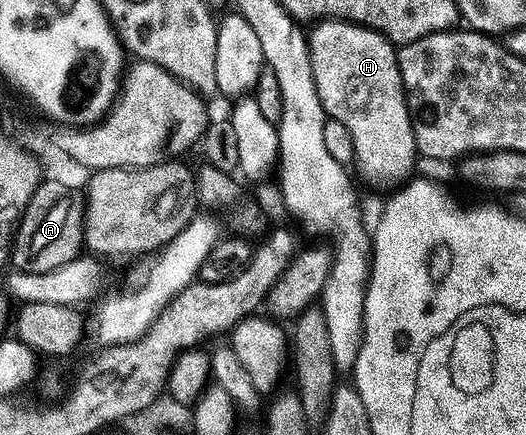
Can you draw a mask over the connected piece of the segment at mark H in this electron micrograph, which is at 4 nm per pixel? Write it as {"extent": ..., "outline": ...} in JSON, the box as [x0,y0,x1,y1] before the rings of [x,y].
{"extent":[308,21,419,186],"outline":[[[322,21],[314,24],[312,29],[308,39],[315,87],[319,91],[326,118],[343,123],[354,139],[355,169],[361,172],[362,179],[369,185],[404,186],[414,176],[413,168],[419,162],[419,154],[413,120],[405,98],[398,50],[382,33],[362,25],[352,25],[349,21]]]}

